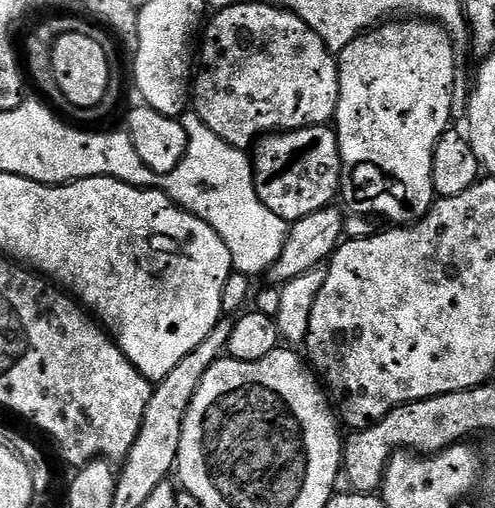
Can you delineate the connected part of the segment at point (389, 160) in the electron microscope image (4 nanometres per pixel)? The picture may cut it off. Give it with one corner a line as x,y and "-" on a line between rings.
422,17
380,22
338,52
339,104
333,127
339,136
345,195
347,191
354,214
377,215
388,219
391,225
414,225
431,212
437,198
433,185
433,153
437,141
449,129
447,122
455,103
455,54
457,48
451,34
439,23

